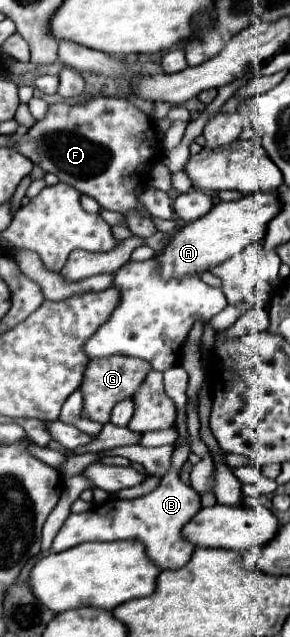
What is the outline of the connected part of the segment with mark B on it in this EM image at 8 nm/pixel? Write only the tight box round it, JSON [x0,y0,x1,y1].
[51,433,201,571]

